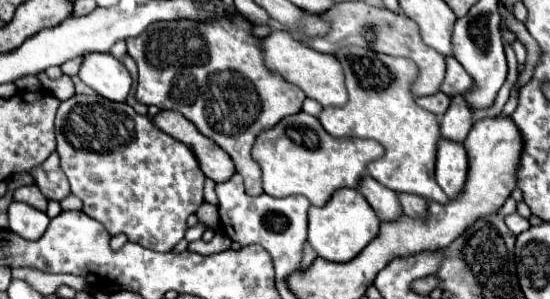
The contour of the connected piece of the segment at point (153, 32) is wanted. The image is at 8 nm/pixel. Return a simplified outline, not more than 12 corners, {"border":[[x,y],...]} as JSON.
{"border":[[246,18],[128,38],[136,100],[178,110],[262,194],[256,136],[306,98]]}

